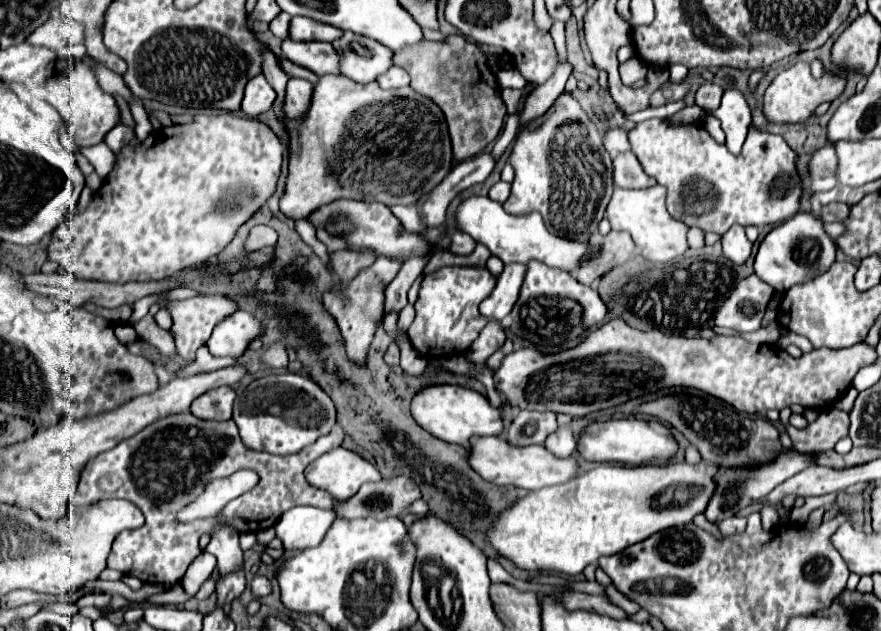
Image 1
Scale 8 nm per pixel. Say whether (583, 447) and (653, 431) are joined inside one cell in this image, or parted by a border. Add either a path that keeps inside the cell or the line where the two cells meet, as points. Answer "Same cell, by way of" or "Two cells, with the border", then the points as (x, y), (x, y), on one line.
Same cell, by way of (618, 440)

